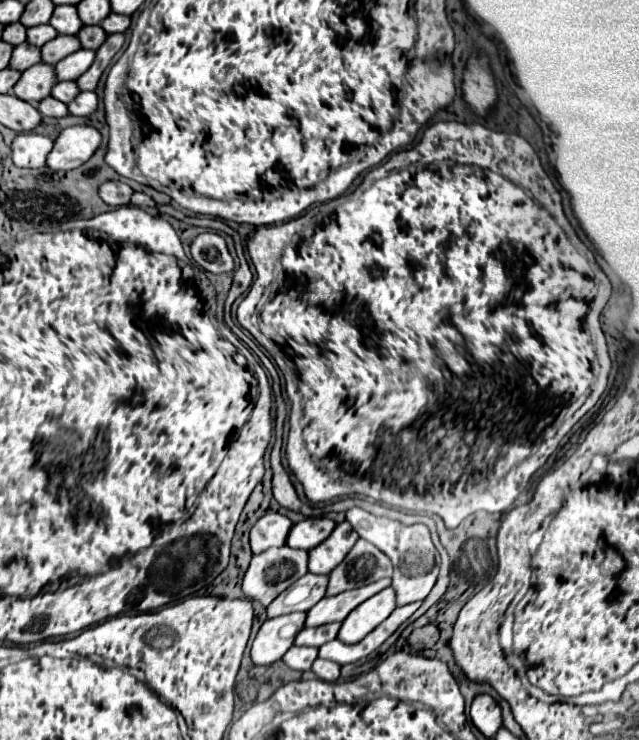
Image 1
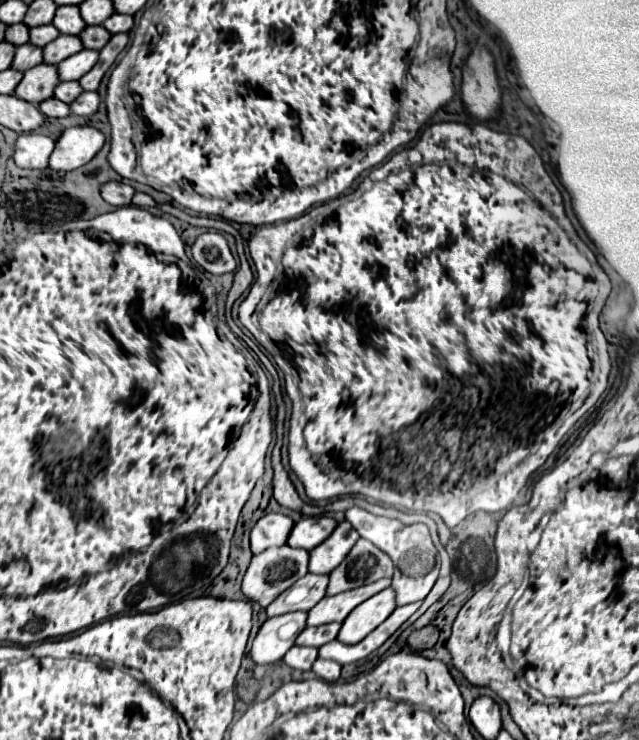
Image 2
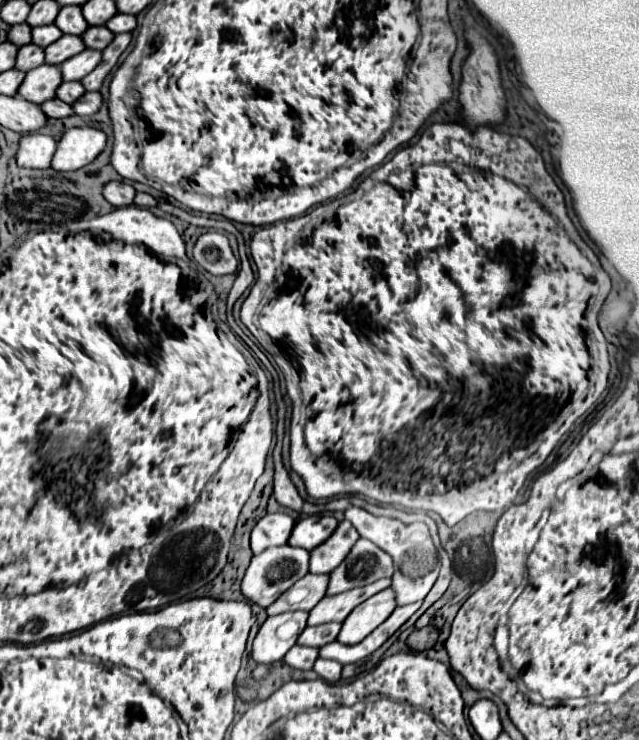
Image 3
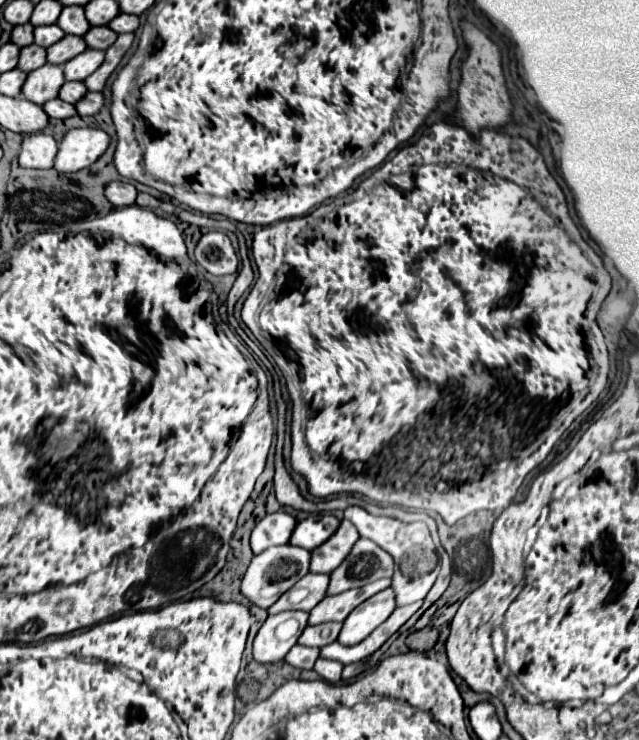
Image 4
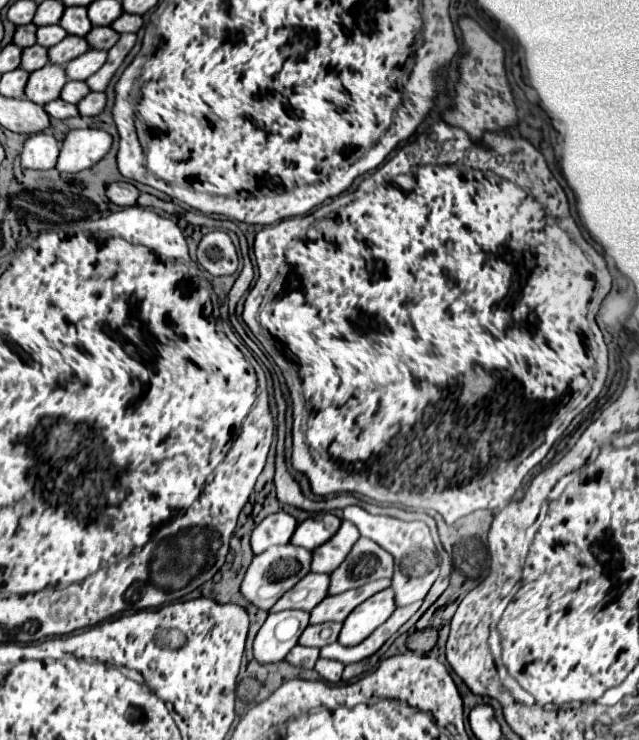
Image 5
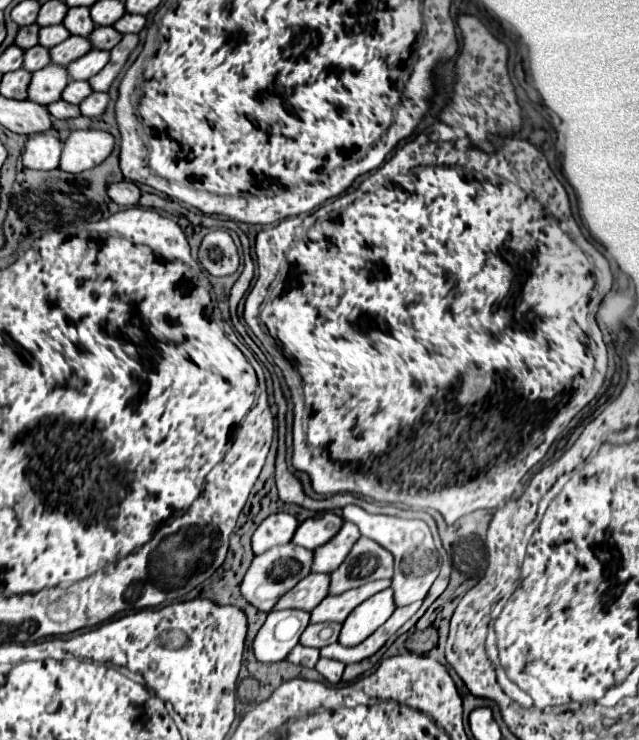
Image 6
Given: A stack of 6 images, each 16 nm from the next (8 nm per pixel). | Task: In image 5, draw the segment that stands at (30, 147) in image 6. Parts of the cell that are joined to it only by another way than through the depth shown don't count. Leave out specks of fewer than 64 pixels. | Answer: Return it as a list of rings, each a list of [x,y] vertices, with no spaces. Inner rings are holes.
[[[38,132],[30,134],[24,140],[24,146],[20,150],[20,164],[22,168],[38,168],[38,170],[50,170],[56,164],[56,152],[60,150],[60,144],[54,136]]]

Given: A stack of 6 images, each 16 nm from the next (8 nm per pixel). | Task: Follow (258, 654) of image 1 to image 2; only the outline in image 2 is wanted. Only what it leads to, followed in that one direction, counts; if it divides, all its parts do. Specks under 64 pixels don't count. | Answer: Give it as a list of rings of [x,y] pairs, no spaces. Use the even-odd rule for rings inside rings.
[[[290,612],[268,618],[252,644],[254,664],[274,664],[294,646],[296,636],[306,626],[306,612]]]

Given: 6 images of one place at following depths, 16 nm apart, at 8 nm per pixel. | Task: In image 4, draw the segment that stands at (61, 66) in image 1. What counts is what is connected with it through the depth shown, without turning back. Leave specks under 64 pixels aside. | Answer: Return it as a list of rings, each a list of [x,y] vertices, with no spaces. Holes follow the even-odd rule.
[[[84,50],[80,56],[74,56],[68,60],[68,64],[62,64],[64,78],[66,80],[84,80],[88,74],[92,74],[100,64],[104,62],[104,52],[100,50]]]

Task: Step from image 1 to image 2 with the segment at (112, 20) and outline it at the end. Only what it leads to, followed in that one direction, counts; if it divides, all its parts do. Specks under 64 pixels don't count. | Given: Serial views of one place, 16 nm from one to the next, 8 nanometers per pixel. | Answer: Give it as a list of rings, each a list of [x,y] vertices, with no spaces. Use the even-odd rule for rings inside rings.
[[[112,14],[108,20],[104,20],[102,28],[106,28],[110,34],[116,32],[128,32],[134,26],[134,18],[132,16],[124,16],[124,14]]]

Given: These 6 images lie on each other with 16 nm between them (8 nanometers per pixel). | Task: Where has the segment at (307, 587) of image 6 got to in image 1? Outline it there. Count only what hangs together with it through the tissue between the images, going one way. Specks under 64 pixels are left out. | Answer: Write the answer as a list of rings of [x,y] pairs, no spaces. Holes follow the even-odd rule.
[[[310,572],[304,574],[268,606],[268,618],[292,612],[308,612],[326,594],[326,584],[328,576],[318,576]]]

